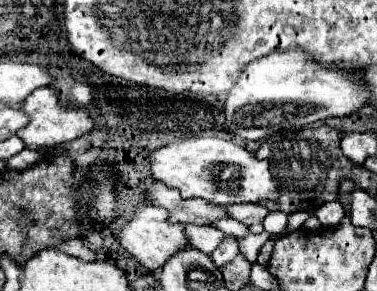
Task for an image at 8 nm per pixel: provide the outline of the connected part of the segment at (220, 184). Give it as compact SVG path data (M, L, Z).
M193 137L181 143L161 147L151 153L149 161L153 177L177 189L185 199L205 199L217 205L259 203L275 201L281 191L279 183L269 171L267 159L257 159L243 147L217 137Z

